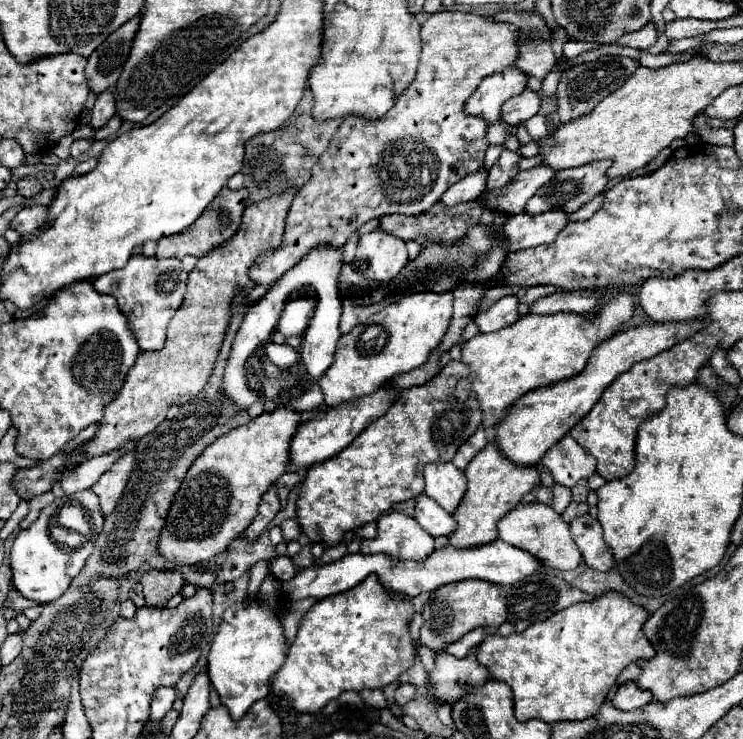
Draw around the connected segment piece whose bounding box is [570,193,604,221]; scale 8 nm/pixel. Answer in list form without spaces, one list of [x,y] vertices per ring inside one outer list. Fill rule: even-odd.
[[[604,193],[596,195],[596,197],[594,197],[592,201],[588,201],[578,213],[572,213],[572,215],[570,215],[570,221],[586,221],[586,219],[590,219],[590,217],[600,209],[602,201],[604,201]]]

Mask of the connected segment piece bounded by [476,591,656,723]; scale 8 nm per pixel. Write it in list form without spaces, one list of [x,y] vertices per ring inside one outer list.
[[[608,591],[594,601],[588,603],[574,603],[564,611],[554,613],[544,623],[534,623],[522,633],[512,633],[508,637],[488,635],[482,645],[478,647],[478,663],[484,665],[490,673],[490,679],[502,681],[510,685],[514,693],[514,715],[518,721],[528,719],[542,719],[546,723],[558,721],[584,721],[600,709],[606,701],[610,687],[616,683],[618,675],[628,667],[632,661],[638,659],[652,659],[654,649],[650,641],[644,637],[642,625],[648,619],[648,611],[636,607],[620,593]]]

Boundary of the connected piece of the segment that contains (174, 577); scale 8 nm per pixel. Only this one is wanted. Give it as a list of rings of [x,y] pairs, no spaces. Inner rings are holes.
[[[152,569],[140,577],[140,583],[144,587],[146,605],[162,607],[166,599],[180,593],[184,579],[174,569]]]

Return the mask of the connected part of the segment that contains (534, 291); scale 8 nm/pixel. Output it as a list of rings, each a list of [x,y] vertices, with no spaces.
[[[552,285],[526,287],[526,289],[522,289],[522,291],[518,293],[518,297],[520,297],[520,301],[522,301],[522,303],[528,303],[528,301],[530,301],[530,305],[532,305],[536,299],[540,299],[540,297],[544,297],[544,295],[550,295],[552,291],[556,291]]]

